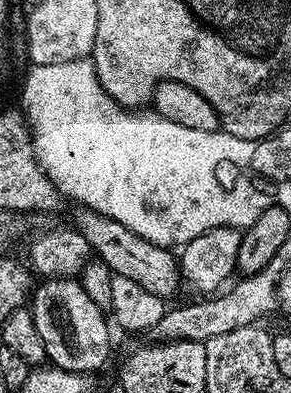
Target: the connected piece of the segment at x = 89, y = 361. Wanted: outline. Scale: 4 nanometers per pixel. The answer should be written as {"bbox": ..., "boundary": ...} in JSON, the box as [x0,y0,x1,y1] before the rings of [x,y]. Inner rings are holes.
{"bbox":[31,277,109,373],"boundary":[[[49,277],[36,284],[31,295],[35,329],[43,337],[48,362],[65,371],[97,373],[109,359],[109,325],[106,312],[95,305],[73,277]]]}

